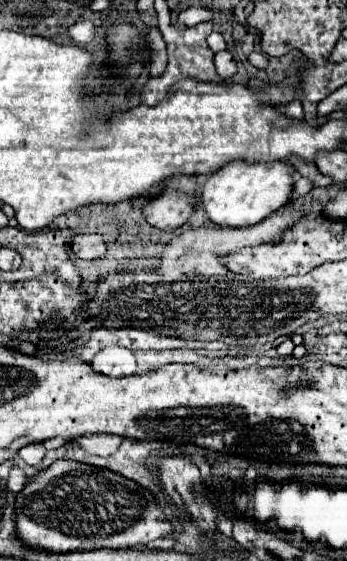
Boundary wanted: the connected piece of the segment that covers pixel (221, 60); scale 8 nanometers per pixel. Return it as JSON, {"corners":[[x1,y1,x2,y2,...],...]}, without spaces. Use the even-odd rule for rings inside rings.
{"corners":[[227,50,217,52,215,54,215,68,217,68,217,74,221,78,231,78,237,72,237,66,235,66,235,60,233,60,231,52,227,52]]}

